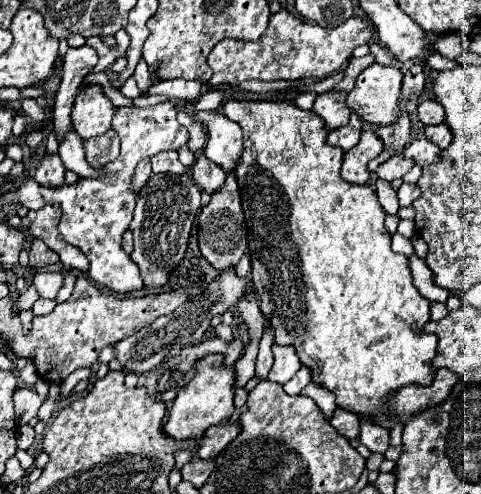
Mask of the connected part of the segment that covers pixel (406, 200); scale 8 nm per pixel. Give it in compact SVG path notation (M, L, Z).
M403 183L403 185L397 189L397 195L399 195L399 205L401 205L401 207L409 207L409 205L421 195L421 189L419 189L419 185Z

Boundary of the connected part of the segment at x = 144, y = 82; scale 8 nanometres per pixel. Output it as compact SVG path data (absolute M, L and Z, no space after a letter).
M141 61L141 65L137 65L137 71L135 71L133 77L135 77L135 81L137 81L137 85L139 85L139 89L141 89L143 93L147 93L149 87L153 85L153 77L151 77L149 67L147 67L145 61Z

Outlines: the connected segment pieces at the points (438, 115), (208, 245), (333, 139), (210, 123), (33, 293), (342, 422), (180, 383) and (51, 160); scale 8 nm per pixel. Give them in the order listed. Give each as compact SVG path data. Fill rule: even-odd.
M433 99L421 101L417 111L419 111L419 119L423 125L439 125L445 121L445 109Z
M227 175L225 189L221 193L215 193L211 197L211 203L201 209L199 213L199 247L203 257L217 269L233 269L239 259L243 257L247 249L247 233L243 225L243 209L241 209L241 197L239 197L239 187L235 175Z
M351 113L351 121L349 125L337 129L337 131L329 131L327 135L327 145L337 145L341 147L343 151L349 151L353 149L359 139L361 139L361 131L363 131L363 123L361 119L357 117L357 113Z
M193 103L185 105L183 111L197 121L205 121L207 127L207 147L205 155L221 165L225 173L233 173L235 167L241 163L241 153L243 153L243 133L241 127L235 121L229 121L225 115L217 111L207 111L207 113L197 113L193 115Z
M29 285L29 289L25 291L25 293L21 293L19 295L19 311L21 309L31 309L33 307L33 303L39 299L39 293L37 293L37 289L33 287L33 285Z
M337 409L333 419L331 419L333 429L337 429L337 433L341 433L345 439L355 439L359 437L359 417L355 413L345 413L343 409Z
M219 337L205 339L205 341L197 343L197 345L185 347L177 357L167 359L159 369L149 371L149 373L145 373L145 375L139 375L139 383L137 383L137 385L147 387L153 399L161 399L161 401L167 403L167 401L173 401L173 399L177 397L177 391L179 391L181 387L185 387L185 385L193 379L193 375L195 375L195 363L197 363L199 359L203 359L203 357L209 355L209 353L217 353L217 355L223 355L223 365L225 365L227 369L233 369L233 365L235 365L237 359L243 355L243 351L245 351L245 343L243 343L243 339L239 339L239 337L235 337L231 343L227 343L227 341L219 339Z
M43 155L39 161L39 169L35 175L35 181L41 187L61 187L65 185L65 167L61 165L61 159L57 155Z

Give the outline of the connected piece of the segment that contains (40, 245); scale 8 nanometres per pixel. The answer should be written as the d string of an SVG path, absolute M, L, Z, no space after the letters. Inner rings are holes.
M33 239L31 251L29 251L29 267L33 269L41 269L47 265L55 265L59 263L59 257L55 251L51 251L41 239Z

